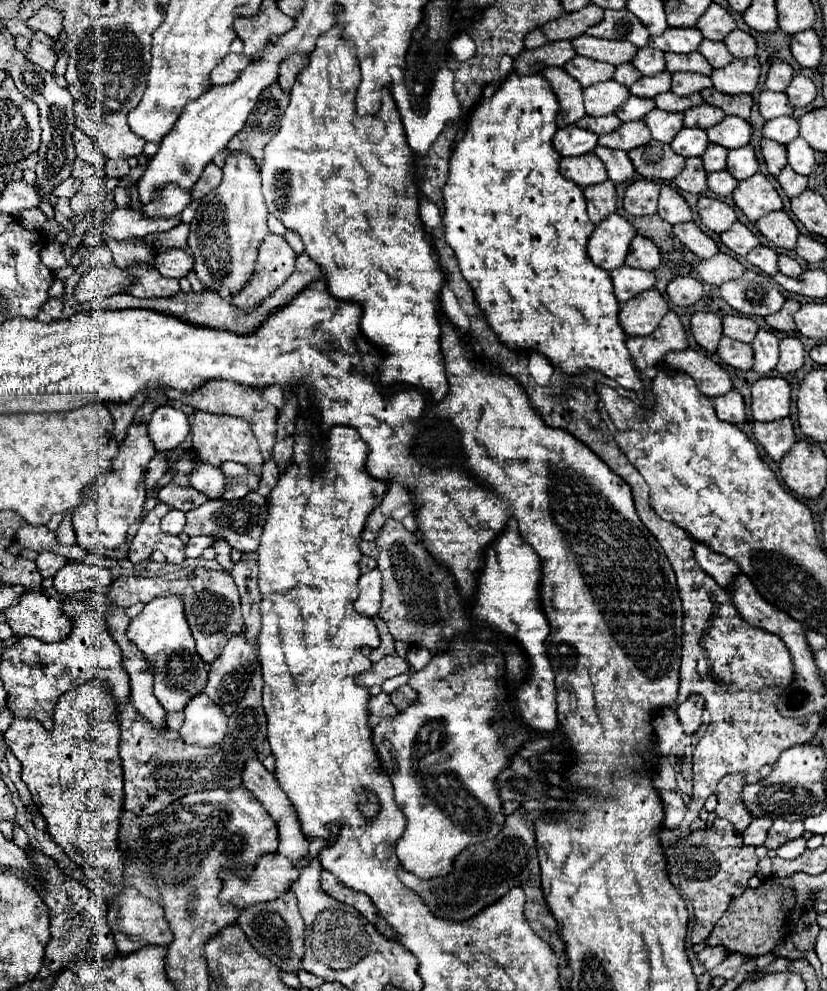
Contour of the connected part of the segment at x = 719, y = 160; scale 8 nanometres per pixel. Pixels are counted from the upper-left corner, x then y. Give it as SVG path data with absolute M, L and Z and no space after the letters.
M708 144L706 152L702 154L706 172L726 170L726 156L728 156L728 150L726 150L726 148L722 148L722 146L718 146L718 144Z

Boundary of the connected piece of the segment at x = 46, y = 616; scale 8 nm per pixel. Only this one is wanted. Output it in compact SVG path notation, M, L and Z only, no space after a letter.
M24 592L16 606L2 612L16 636L34 636L42 642L58 642L72 628L60 602L42 592Z

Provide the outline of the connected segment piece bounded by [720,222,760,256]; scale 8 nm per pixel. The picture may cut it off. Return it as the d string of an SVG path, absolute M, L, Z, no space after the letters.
M736 222L730 230L722 232L720 238L722 238L722 242L724 242L732 252L736 252L736 254L740 254L740 256L746 256L752 248L760 246L758 236L754 236L742 222Z

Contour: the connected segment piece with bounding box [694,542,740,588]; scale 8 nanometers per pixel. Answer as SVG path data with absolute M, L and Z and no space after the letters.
M694 542L694 558L700 564L700 568L708 576L712 576L722 588L728 588L732 578L740 572L740 568L732 560L726 560L726 556L718 552L714 554L714 550L702 542Z

